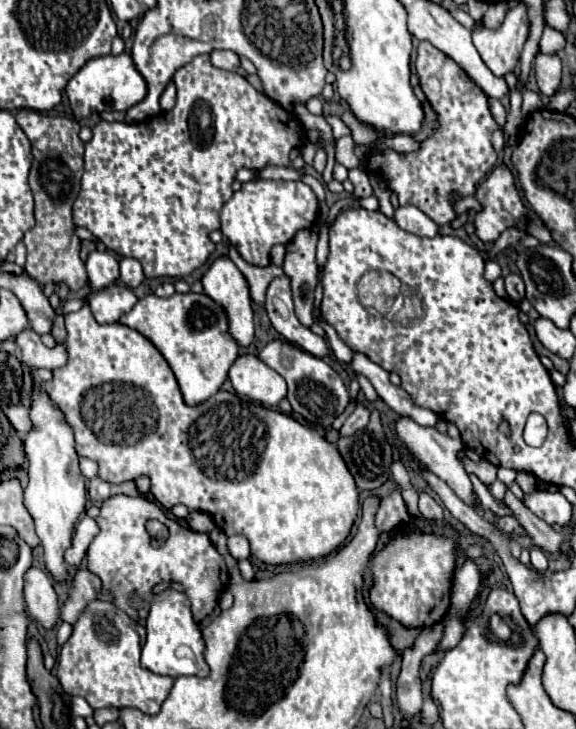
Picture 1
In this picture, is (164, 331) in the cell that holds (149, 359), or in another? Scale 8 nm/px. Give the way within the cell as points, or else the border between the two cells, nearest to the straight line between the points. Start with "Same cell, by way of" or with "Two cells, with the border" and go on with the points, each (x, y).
Two cells, with the border (135, 329), (135, 331), (141, 333), (143, 337), (146, 337), (153, 343), (157, 351), (167, 360), (169, 367), (171, 367), (174, 373)

